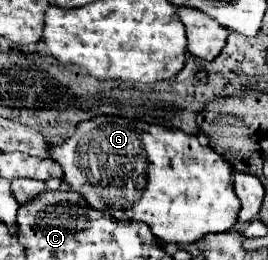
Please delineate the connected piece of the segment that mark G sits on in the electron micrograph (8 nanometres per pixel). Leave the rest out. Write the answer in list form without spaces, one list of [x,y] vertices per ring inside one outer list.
[[[98,117],[82,123],[76,135],[60,145],[48,147],[50,159],[56,161],[64,177],[62,181],[78,191],[92,209],[110,213],[118,221],[142,221],[150,227],[156,239],[164,243],[192,243],[206,233],[222,233],[234,227],[240,201],[232,185],[232,167],[210,145],[202,145],[196,135],[186,135],[180,129],[150,125],[126,117]]]

